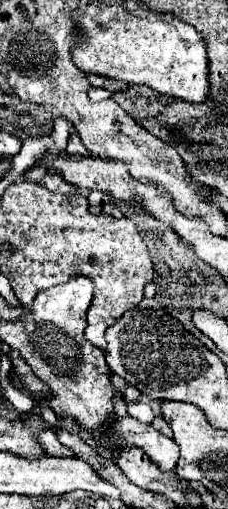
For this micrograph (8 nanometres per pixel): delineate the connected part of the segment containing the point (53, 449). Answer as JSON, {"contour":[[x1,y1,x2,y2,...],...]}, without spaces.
{"contour":[[52,429,44,431,44,433,38,435,38,437,40,437,40,445,42,445,50,455,56,455,56,457,72,457,72,455,74,455,72,449,64,447,64,445,58,441,58,437,56,437,56,433,54,433]]}

